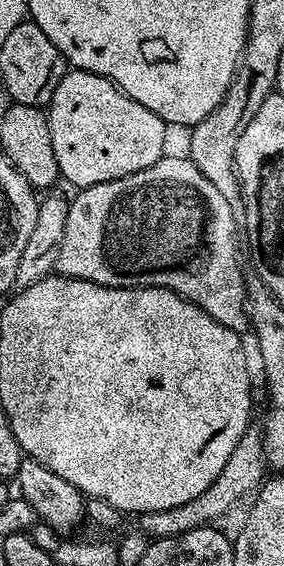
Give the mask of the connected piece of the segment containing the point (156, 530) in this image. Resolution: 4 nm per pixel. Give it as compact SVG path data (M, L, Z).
M256 425L247 426L241 435L240 443L236 445L235 451L229 456L228 463L208 491L204 491L202 495L189 500L188 503L180 504L179 507L169 508L168 511L141 514L138 519L139 528L149 538L160 539L175 537L177 534L184 534L189 530L203 528L217 522L214 520L224 516L244 495L249 496L261 486L266 475L264 471L266 472L266 464L261 428Z

